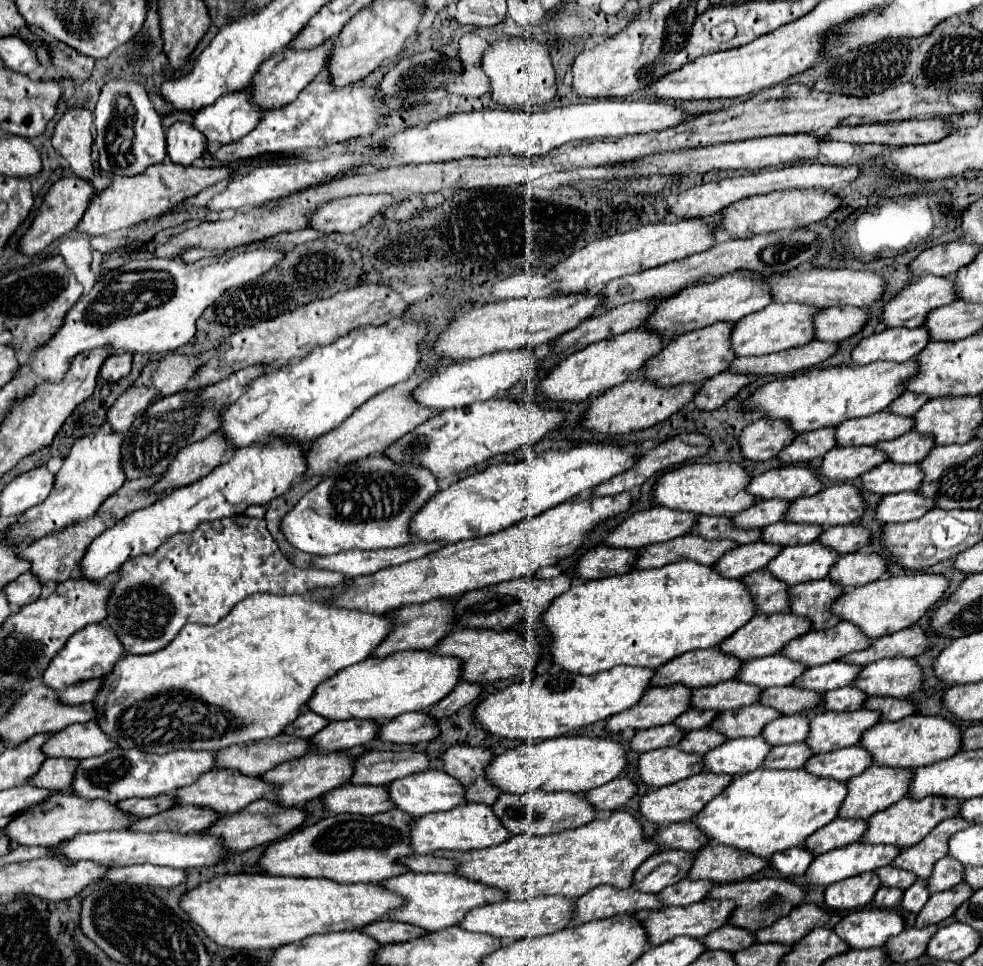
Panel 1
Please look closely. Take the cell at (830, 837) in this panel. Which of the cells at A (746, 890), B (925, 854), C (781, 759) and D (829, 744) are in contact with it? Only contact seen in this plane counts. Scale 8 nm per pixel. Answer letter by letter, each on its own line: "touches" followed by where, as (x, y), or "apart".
A: apart
B: apart
C: apart
D: apart

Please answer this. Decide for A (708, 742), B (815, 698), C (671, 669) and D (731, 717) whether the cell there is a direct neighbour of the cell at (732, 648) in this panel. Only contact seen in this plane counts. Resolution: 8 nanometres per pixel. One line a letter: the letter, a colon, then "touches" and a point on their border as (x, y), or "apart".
A: apart
B: apart
C: touches (730, 654)
D: apart

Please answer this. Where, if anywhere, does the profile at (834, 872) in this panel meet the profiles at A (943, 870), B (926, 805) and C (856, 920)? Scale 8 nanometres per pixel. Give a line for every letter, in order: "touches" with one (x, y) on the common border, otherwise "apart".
A: apart
B: touches (881, 843)
C: apart

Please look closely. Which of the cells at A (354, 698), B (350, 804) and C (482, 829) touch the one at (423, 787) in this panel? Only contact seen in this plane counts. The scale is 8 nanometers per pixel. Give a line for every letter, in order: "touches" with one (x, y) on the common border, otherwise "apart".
A: apart
B: touches (390, 797)
C: touches (441, 811)

